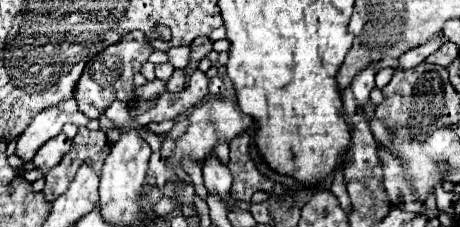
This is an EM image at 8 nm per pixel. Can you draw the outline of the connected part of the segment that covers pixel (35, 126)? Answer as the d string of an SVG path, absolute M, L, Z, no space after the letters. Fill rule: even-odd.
M76 96L62 100L56 106L44 108L38 116L34 116L34 120L30 122L30 126L22 132L22 136L18 138L18 146L16 146L16 154L26 162L32 160L32 156L36 154L36 150L48 142L50 138L54 138L56 134L62 132L62 126L66 122L72 122L76 126L86 126L90 122L88 116L84 116L78 110L76 104Z

